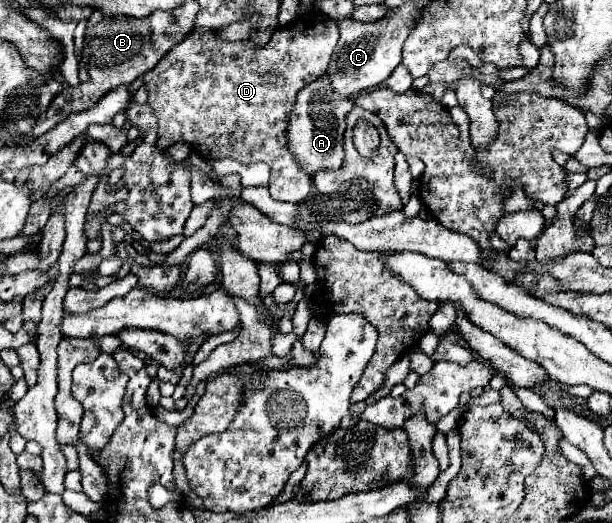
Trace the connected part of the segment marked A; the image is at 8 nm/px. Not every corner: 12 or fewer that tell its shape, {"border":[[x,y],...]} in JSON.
{"border":[[324,73],[296,97],[290,151],[308,175],[344,163],[352,99]]}

